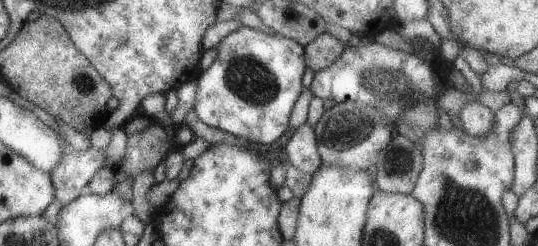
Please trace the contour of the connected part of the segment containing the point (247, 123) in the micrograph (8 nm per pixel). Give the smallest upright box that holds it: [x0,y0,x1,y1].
[195,25,308,147]

